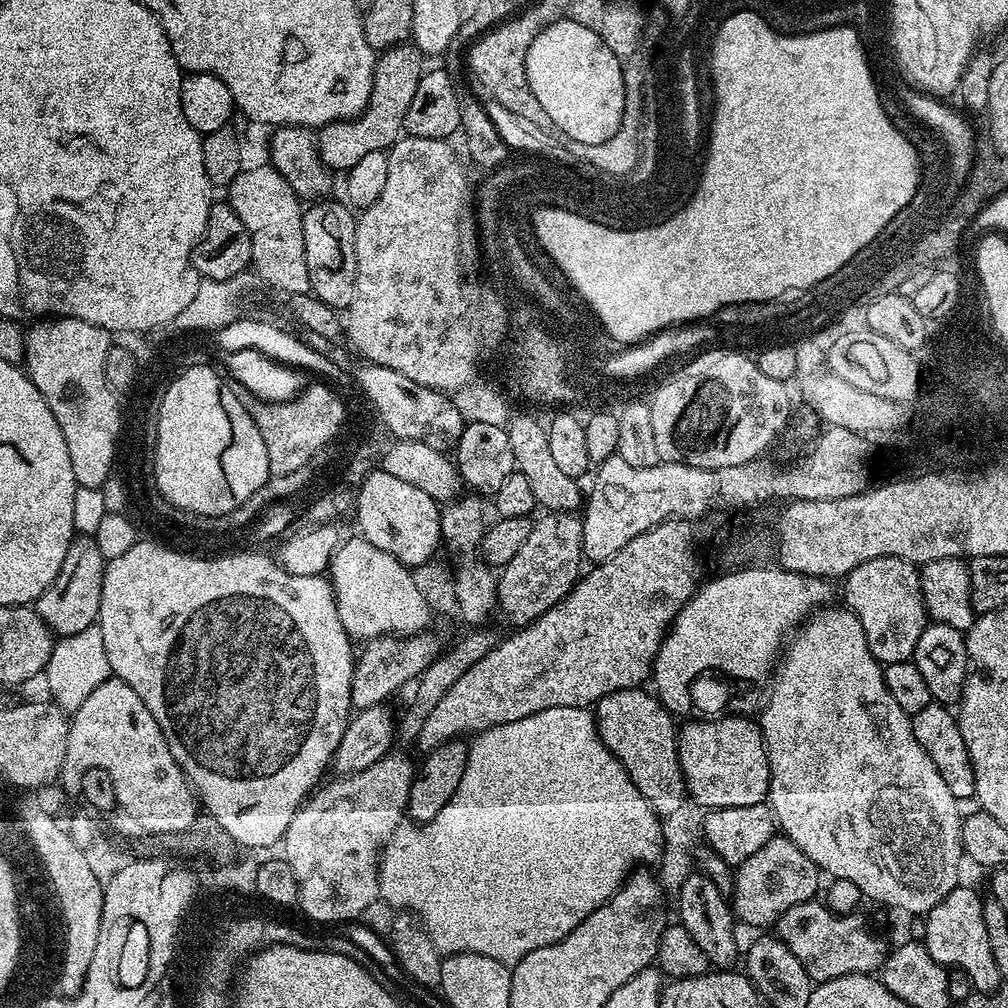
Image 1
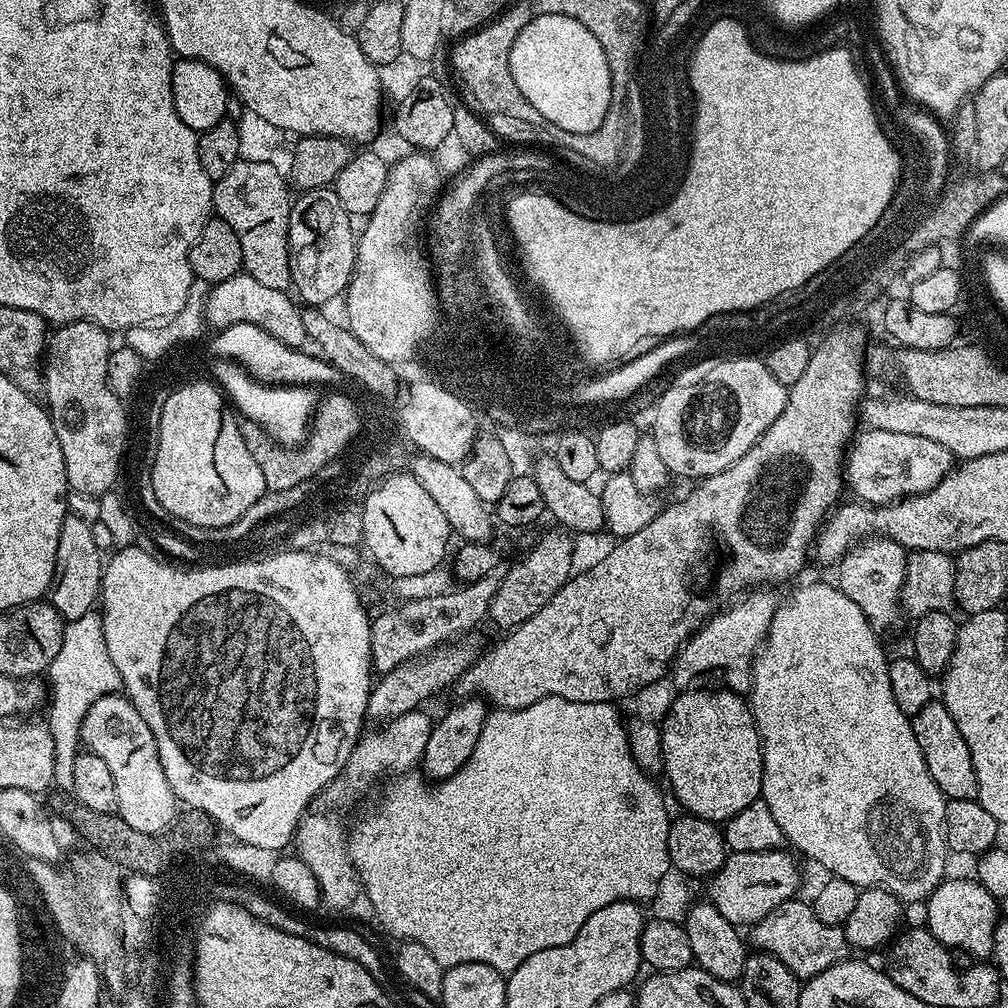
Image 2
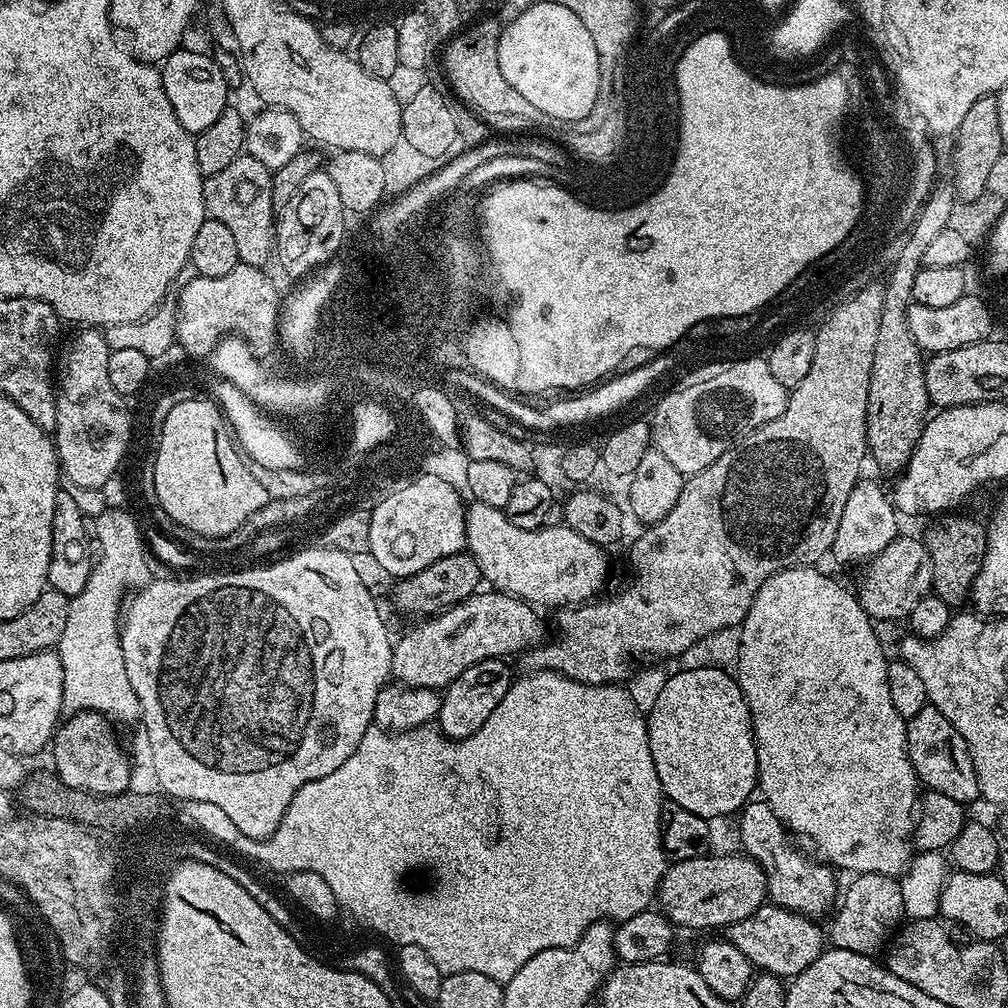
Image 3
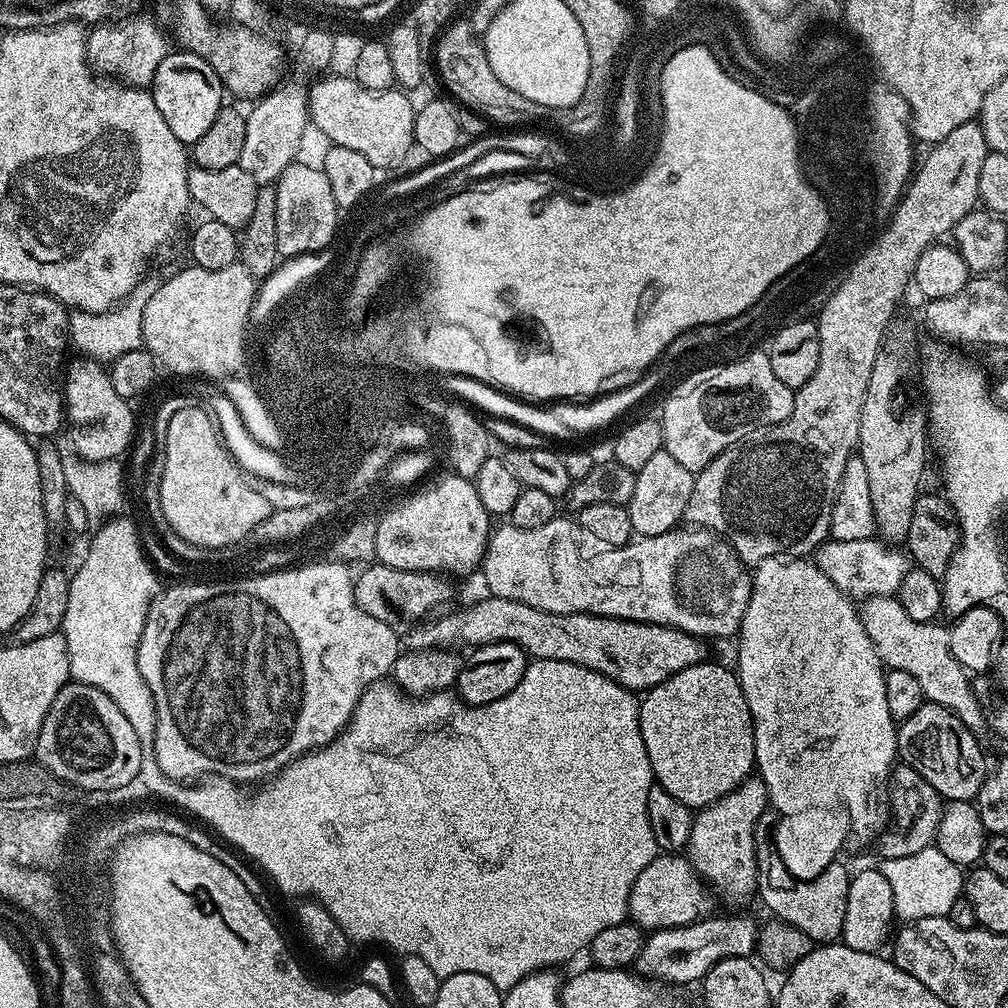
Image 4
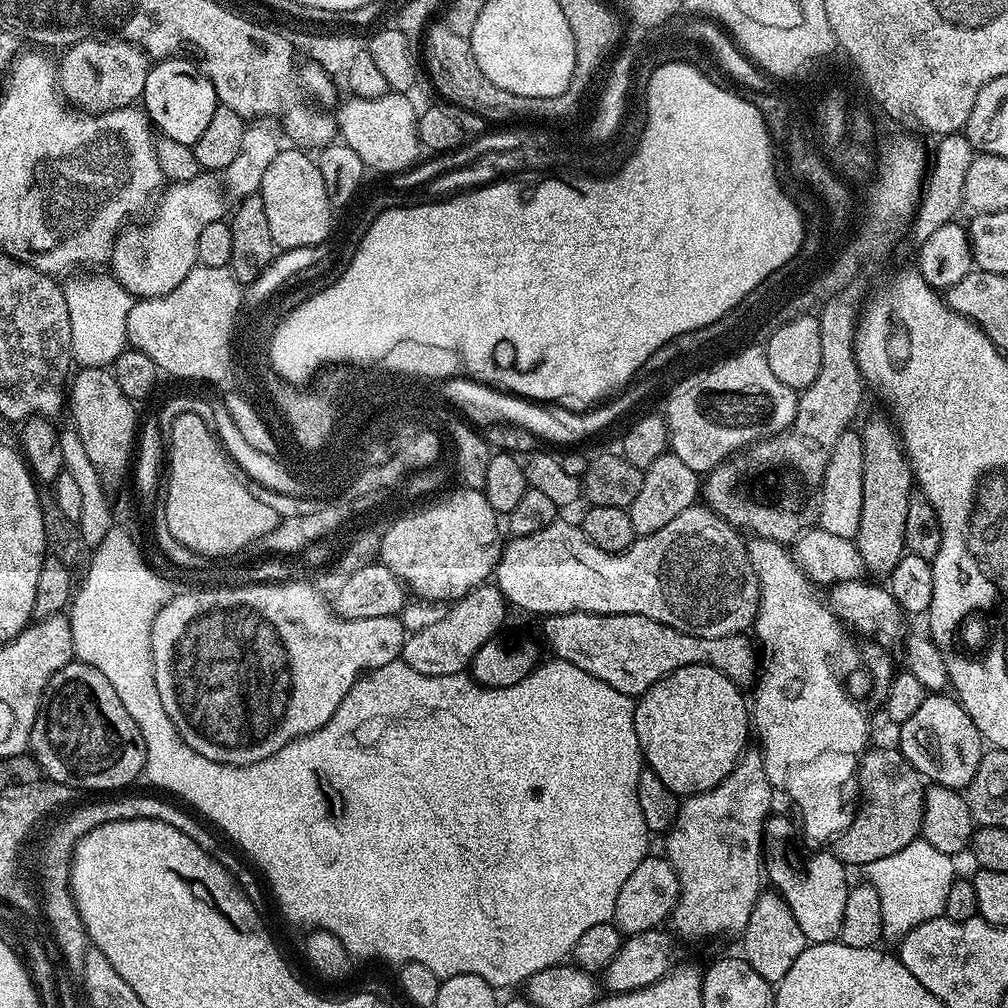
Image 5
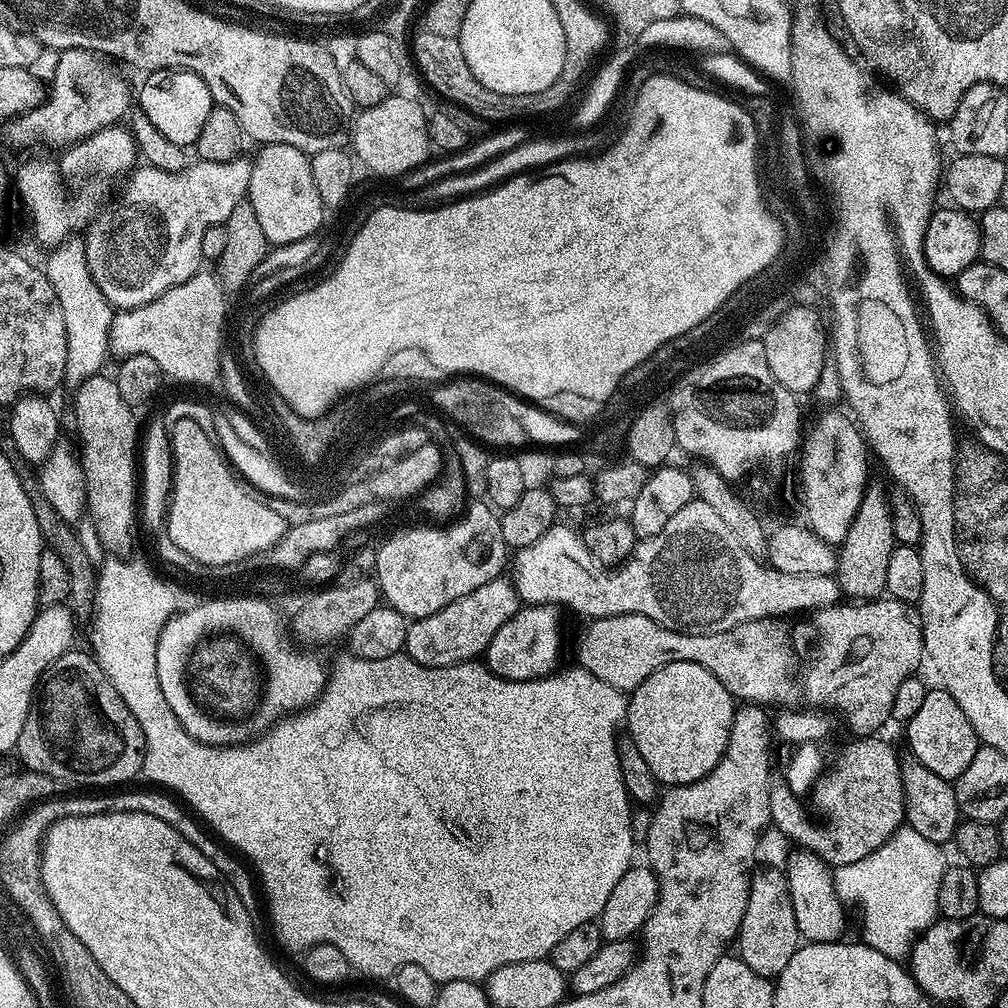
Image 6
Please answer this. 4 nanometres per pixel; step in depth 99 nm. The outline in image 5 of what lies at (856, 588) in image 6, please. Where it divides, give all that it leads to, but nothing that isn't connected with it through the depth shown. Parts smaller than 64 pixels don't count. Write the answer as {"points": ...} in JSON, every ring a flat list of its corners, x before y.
{"points":[[876,414,870,417,864,428,861,427,860,433,863,442,862,514,858,518,858,534,854,538,854,543,864,563,864,572,872,578,886,578,892,573,894,566,898,566,898,562,906,555,904,546,906,502,910,502,910,494,914,491,914,477,911,463,900,443,899,433,886,416,884,418]]}

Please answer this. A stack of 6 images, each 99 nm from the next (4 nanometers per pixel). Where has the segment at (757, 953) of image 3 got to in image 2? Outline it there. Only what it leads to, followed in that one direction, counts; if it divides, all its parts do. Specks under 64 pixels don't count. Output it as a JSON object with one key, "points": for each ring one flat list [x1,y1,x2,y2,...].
{"points":[[800,898,782,902,782,906,770,910,766,918,751,925,750,932,757,949,770,952,774,958,786,962,786,966,790,966,792,973,801,982,807,982,812,977,822,974,822,970,845,959,850,952,843,927,826,925,818,918,811,903,803,904]]}

